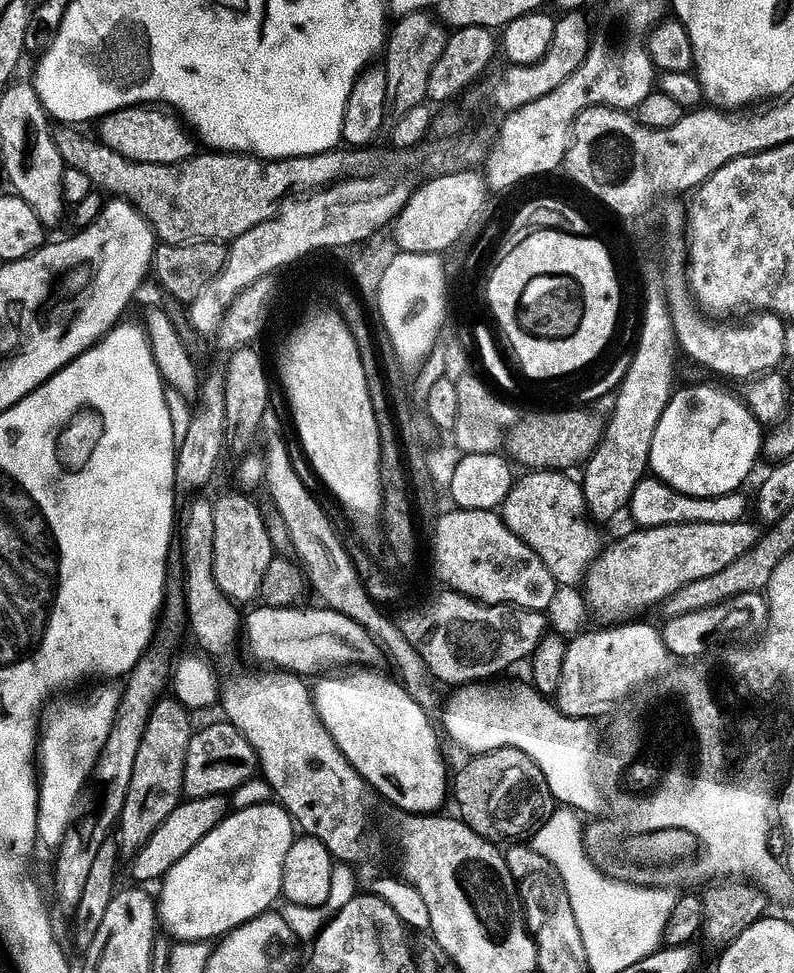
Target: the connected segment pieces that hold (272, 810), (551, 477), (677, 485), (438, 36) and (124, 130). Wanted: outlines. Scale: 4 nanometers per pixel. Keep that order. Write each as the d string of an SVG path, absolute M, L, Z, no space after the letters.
M267 802L250 806L249 808L241 808L227 815L216 828L210 830L208 834L200 842L198 846L194 846L188 854L177 862L168 873L163 876L162 883L159 885L160 896L158 892L158 920L162 925L163 931L167 933L173 941L183 942L186 944L202 944L205 942L216 942L225 937L229 933L235 931L236 928L242 927L244 924L259 918L264 913L271 913L277 906L276 899L281 899L284 890L284 871L286 870L286 860L290 854L290 846L298 838L298 828L293 821L291 814L276 802Z
M531 471L515 483L500 513L505 524L540 558L559 587L579 587L606 542L588 515L583 485L563 471Z
M712 384L682 387L673 395L650 450L650 472L683 496L701 496L707 500L741 491L748 475L762 460L766 432L739 395L728 396L724 388Z
M425 11L403 16L393 25L384 51L384 69L387 74L387 100L395 117L399 118L414 107L427 103L430 76L438 59L444 56L449 39L447 29Z
M148 106L125 108L99 123L101 143L130 162L142 165L174 165L190 161L197 155L195 139L181 119L165 109Z

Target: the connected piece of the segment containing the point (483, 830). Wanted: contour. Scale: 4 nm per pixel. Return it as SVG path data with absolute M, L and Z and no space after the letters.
M498 749L492 753L486 753L484 756L473 756L468 760L469 764L461 770L460 773L455 773L454 776L454 804L460 807L458 812L459 819L463 820L466 826L470 826L470 830L474 830L474 834L484 836L486 839L493 842L501 842L500 840L508 840L507 842L524 842L533 837L536 832L540 831L545 823L550 819L553 812L558 808L557 800L552 796L550 792L550 786L547 785L546 778L543 777L542 770L535 764L531 758L527 757L522 750L518 749Z

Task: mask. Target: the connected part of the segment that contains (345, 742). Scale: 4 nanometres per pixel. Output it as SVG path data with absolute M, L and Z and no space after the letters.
M352 670L347 674L329 676L332 677L314 688L316 714L354 770L374 793L381 797L384 795L392 808L400 808L413 814L439 813L443 809L440 807L450 800L450 772L448 776L448 764L440 749L442 736L438 728L436 733L436 728L432 725L433 717L424 712L403 684L395 679L392 681L379 676L376 670Z

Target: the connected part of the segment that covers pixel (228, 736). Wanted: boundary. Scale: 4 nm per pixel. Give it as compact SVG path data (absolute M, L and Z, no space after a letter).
M227 721L201 727L192 735L183 772L183 797L189 800L234 793L251 783L259 771L259 759L252 744Z

